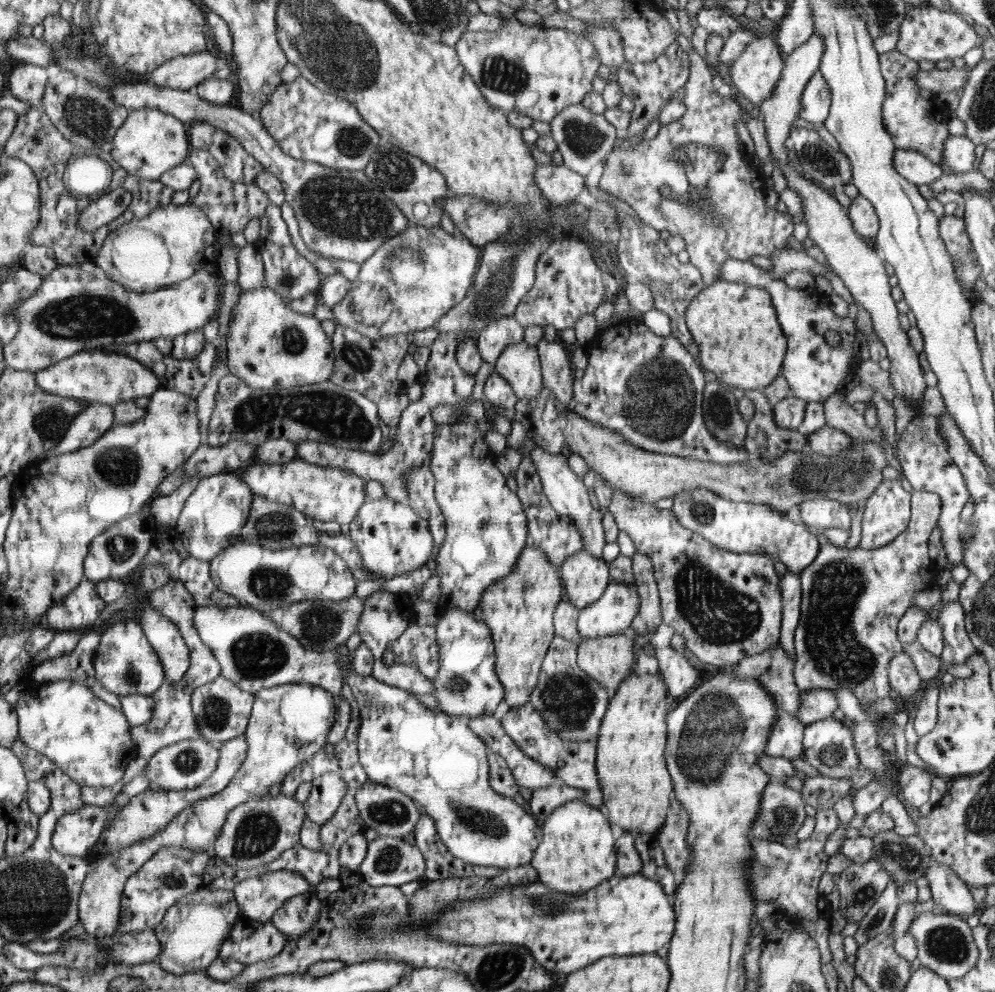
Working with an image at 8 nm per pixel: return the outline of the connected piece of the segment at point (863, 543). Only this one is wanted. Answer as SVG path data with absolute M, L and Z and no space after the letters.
M885 480L867 499L862 514L860 548L876 550L890 544L907 528L911 519L911 494L902 488L901 481Z

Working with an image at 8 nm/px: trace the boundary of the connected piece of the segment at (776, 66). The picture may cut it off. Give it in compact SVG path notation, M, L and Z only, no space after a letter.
M755 37L729 67L734 92L760 106L773 94L785 68L785 56L774 40Z

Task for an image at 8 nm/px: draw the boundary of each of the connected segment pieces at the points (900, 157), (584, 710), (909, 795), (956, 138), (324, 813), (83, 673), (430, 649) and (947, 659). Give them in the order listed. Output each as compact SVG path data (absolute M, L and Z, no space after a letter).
M895 149L894 168L898 174L916 186L930 185L944 174L940 165L936 165L918 151L906 149Z
M562 636L553 638L541 666L538 684L533 694L530 694L529 704L544 717L546 725L560 732L562 737L572 741L586 741L598 738L599 726L606 713L609 696L606 688L602 688L594 678L580 670L577 650L578 644Z
M912 764L901 767L902 772L898 778L902 797L908 804L920 808L926 804L930 796L930 783L932 782L933 773L929 770L923 770Z
M948 135L942 149L944 164L954 173L974 168L975 147L965 135Z
M326 772L312 780L309 797L304 803L312 822L322 825L338 810L346 795L346 782L338 773Z
M98 630L80 636L72 652L42 662L34 667L30 678L37 687L54 681L78 681L93 690L98 698L121 710L119 696L108 692L95 678L93 661L100 639L101 633Z
M410 626L384 652L384 663L414 664L430 680L438 675L439 652L434 626Z
M960 599L942 602L937 621L943 632L944 646L940 656L943 670L948 670L950 663L967 663L976 649L964 625L964 609Z

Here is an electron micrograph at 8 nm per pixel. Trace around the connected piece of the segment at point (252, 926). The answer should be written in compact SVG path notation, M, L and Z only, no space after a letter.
M240 915L221 947L220 957L249 966L276 957L287 942L287 937L270 921L254 921Z

